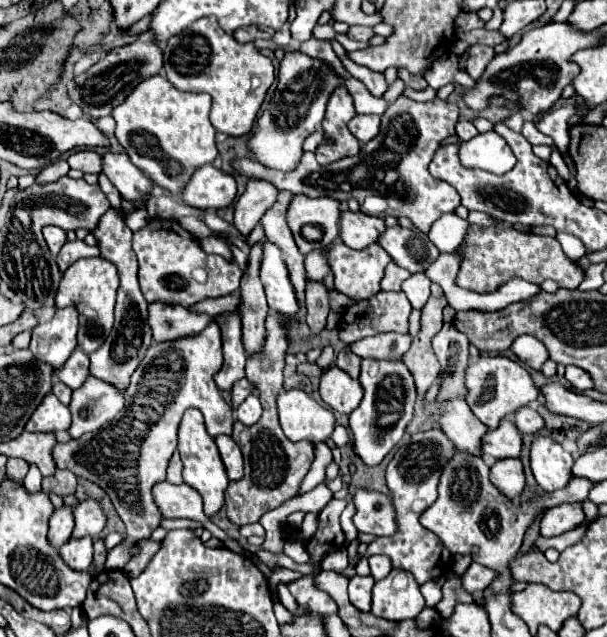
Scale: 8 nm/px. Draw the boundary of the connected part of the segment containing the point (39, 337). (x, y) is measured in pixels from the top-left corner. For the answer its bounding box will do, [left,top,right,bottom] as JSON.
[29,306,79,368]

